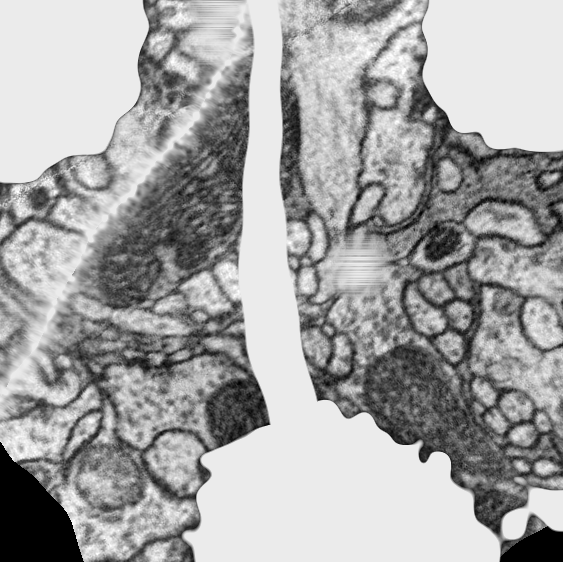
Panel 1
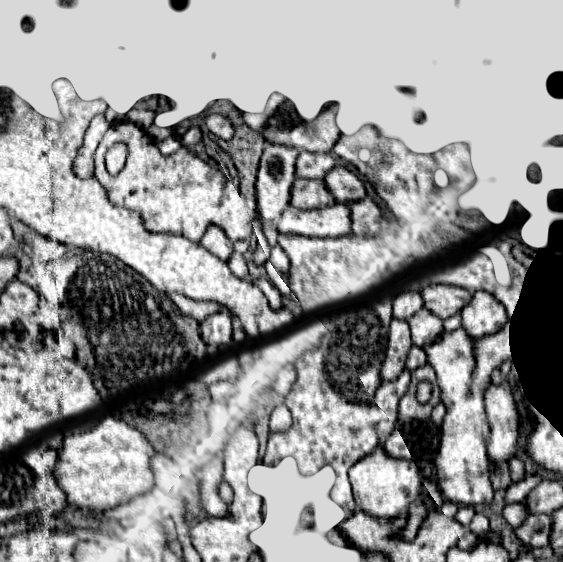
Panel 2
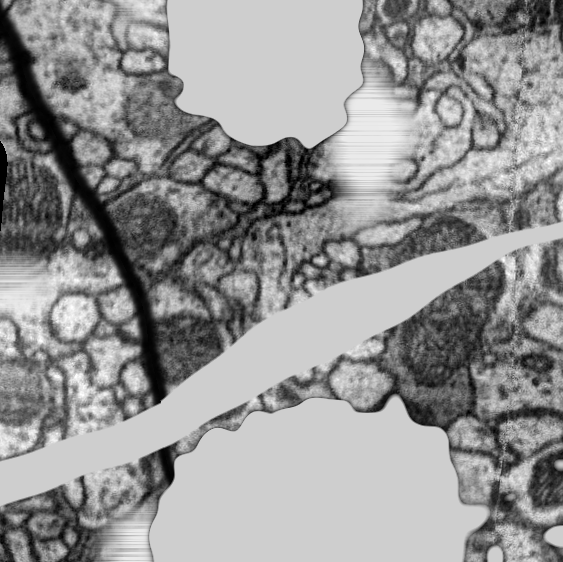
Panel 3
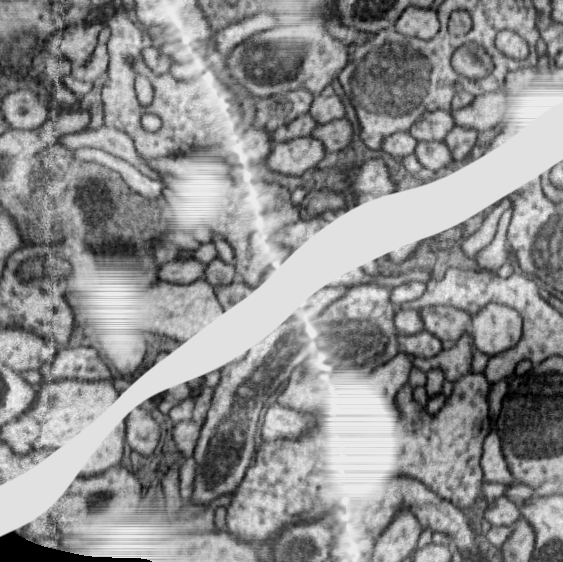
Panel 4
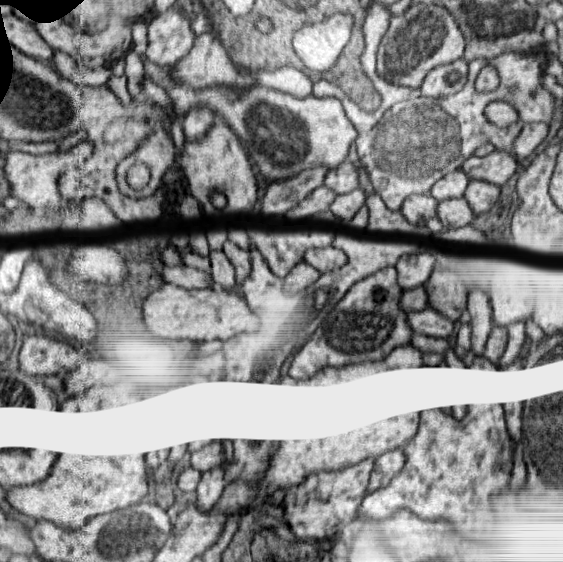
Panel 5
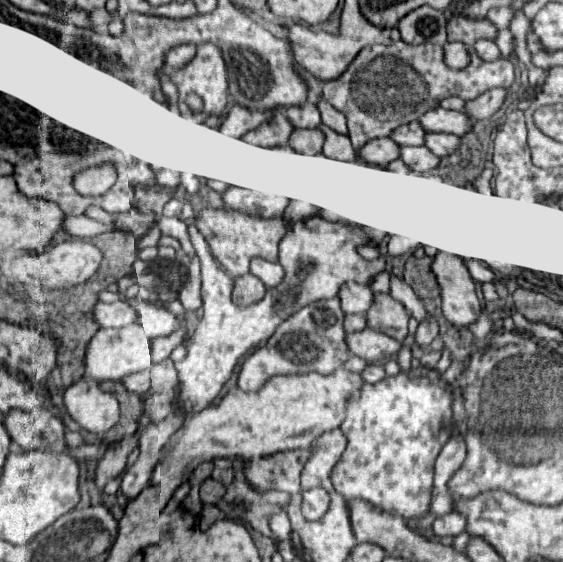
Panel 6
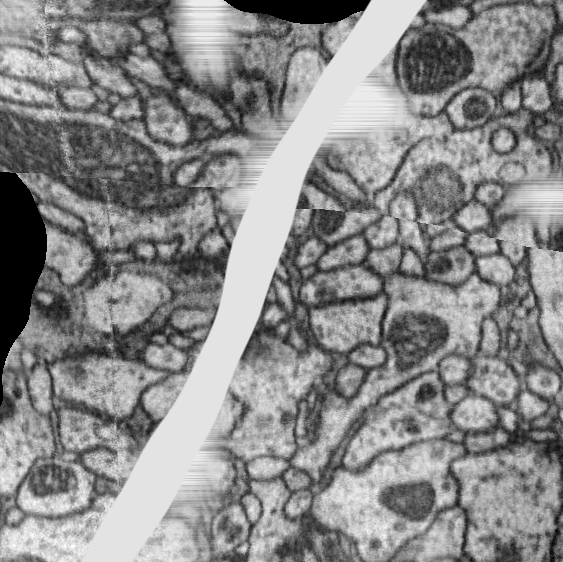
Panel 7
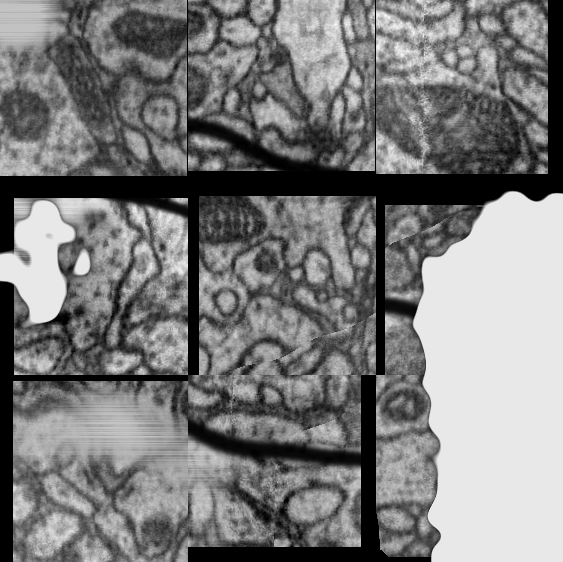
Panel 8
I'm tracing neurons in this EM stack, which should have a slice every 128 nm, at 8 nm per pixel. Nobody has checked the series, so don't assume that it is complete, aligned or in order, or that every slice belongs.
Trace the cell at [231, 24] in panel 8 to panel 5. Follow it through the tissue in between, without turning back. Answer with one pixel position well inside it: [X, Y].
[453, 213]

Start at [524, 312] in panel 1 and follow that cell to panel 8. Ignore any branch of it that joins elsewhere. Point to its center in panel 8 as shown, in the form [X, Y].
[259, 266]

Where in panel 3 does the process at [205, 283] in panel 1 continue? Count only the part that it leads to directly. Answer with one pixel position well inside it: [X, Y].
[361, 387]

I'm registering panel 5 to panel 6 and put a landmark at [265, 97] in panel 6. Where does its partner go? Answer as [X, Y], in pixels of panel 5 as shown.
[288, 174]

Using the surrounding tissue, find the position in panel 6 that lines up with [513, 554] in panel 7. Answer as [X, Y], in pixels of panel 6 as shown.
[378, 488]

